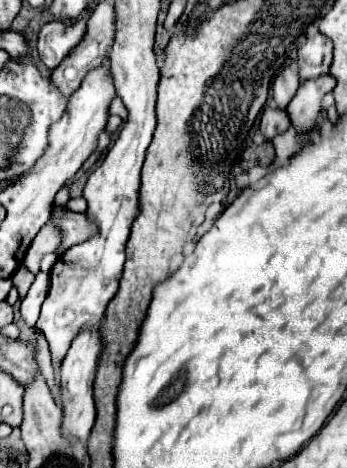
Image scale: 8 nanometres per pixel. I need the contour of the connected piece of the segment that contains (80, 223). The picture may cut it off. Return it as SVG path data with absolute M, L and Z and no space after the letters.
M53 203L51 207L51 217L49 221L59 229L61 233L61 243L55 249L55 255L63 255L71 245L77 245L85 241L89 235L95 233L95 227L87 221L85 213L73 213L65 207L59 207Z

